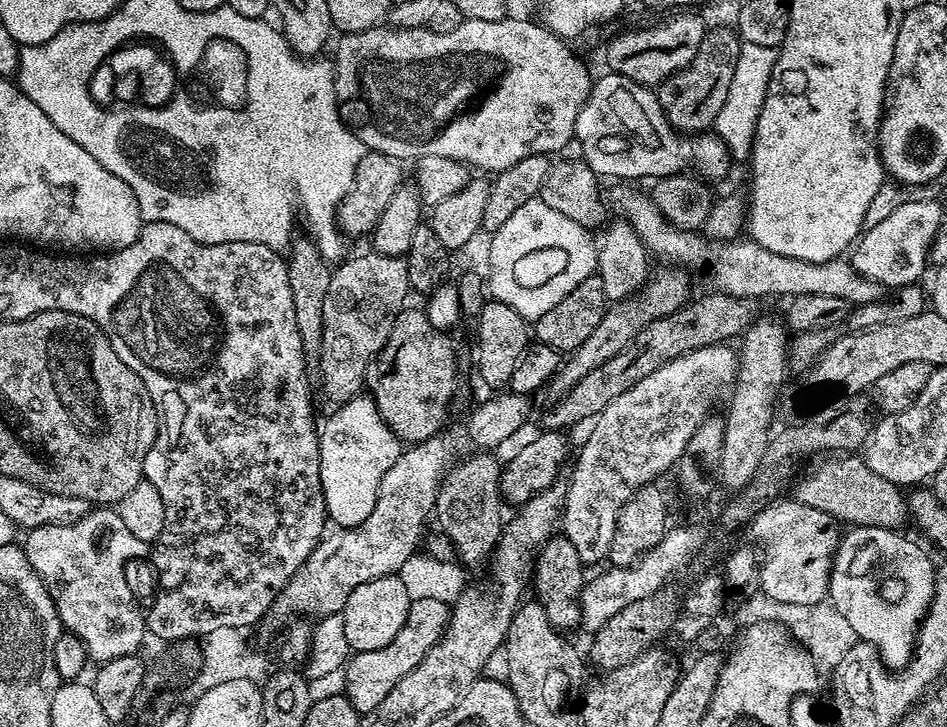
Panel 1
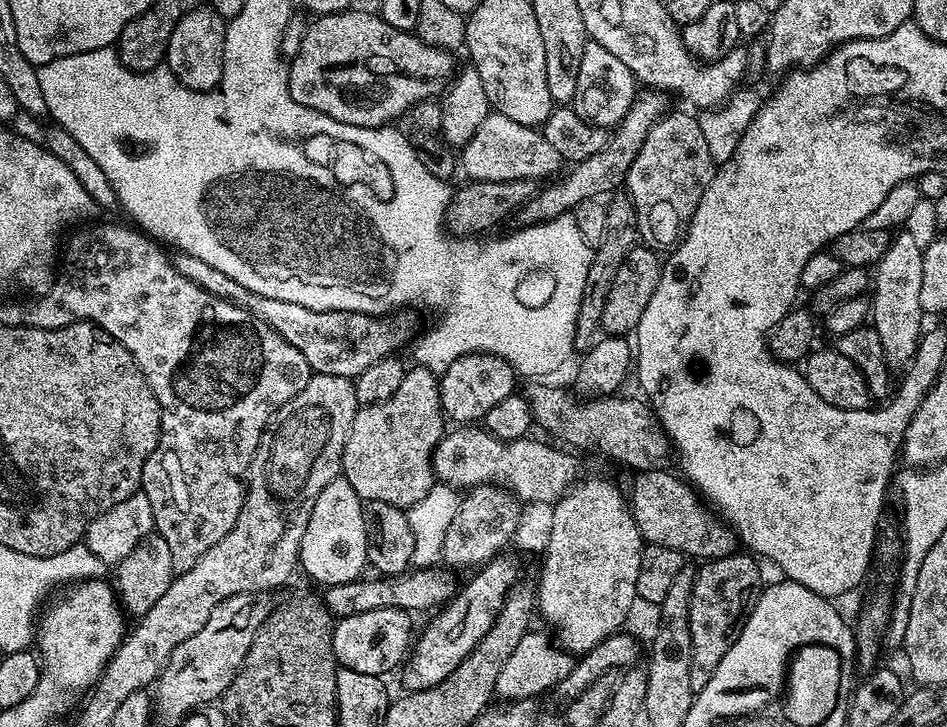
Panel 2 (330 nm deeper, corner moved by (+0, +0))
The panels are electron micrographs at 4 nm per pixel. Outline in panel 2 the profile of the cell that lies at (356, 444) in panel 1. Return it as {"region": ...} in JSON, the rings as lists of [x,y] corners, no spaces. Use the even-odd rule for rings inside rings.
{"region":[[[342,478],[330,481],[318,494],[314,510],[310,510],[310,522],[306,522],[306,534],[300,543],[299,567],[312,580],[323,586],[341,584],[361,579],[363,568],[369,567],[364,526],[364,501],[354,494],[354,486]]]}

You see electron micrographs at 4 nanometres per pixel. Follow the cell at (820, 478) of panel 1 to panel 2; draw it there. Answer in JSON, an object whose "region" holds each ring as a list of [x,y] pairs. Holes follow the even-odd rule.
{"region":[[[532,382],[526,391],[526,399],[532,419],[537,425],[540,424],[555,438],[561,445],[569,449],[581,448],[584,452],[601,452],[604,456],[610,456],[620,464],[625,464],[628,470],[648,472],[652,468],[663,469],[670,456],[670,441],[664,434],[659,422],[656,421],[656,414],[643,399],[623,400],[623,395],[613,394],[610,396],[598,396],[595,398],[581,399],[579,395],[567,392],[564,388],[551,388],[548,382]]]}

